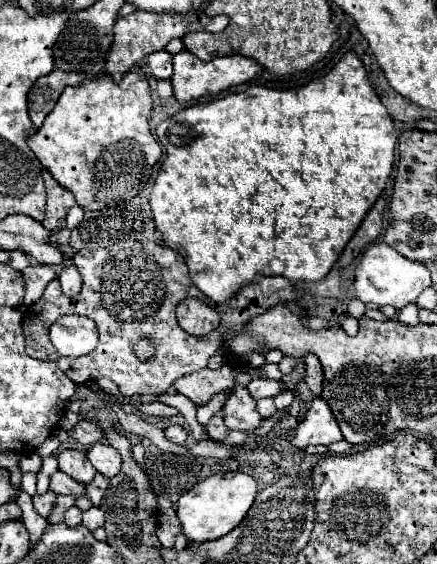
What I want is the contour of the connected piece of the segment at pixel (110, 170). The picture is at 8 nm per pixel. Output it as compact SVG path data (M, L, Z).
M134 68L134 72L128 72L128 74L124 76L124 80L118 82L118 84L112 82L112 78L110 78L108 74L102 74L98 80L84 80L84 84L64 88L64 92L62 92L60 100L56 102L54 110L46 116L42 128L32 136L32 140L28 140L28 144L30 144L30 150L36 154L36 158L42 162L42 166L50 170L50 174L56 178L58 184L62 184L64 188L68 188L68 190L76 196L76 202L78 202L84 210L104 210L104 208L112 208L112 204L122 204L124 200L132 200L134 196L138 196L138 194L144 190L144 186L146 186L148 180L150 180L150 174L152 174L154 164L156 164L156 162L160 160L160 156L162 156L160 144L158 144L158 142L154 140L154 136L150 134L150 126L148 126L148 118L146 118L146 116L150 116L150 112L152 112L150 86L148 86L148 80L146 80L146 74L142 72L142 68Z

